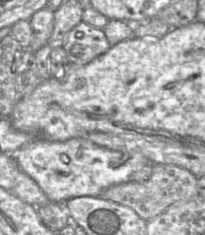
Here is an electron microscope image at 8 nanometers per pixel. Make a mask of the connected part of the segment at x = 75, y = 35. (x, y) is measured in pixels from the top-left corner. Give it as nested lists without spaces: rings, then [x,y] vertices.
[[[82,21],[67,34],[62,47],[72,66],[82,66],[105,53],[111,46],[103,29]]]

